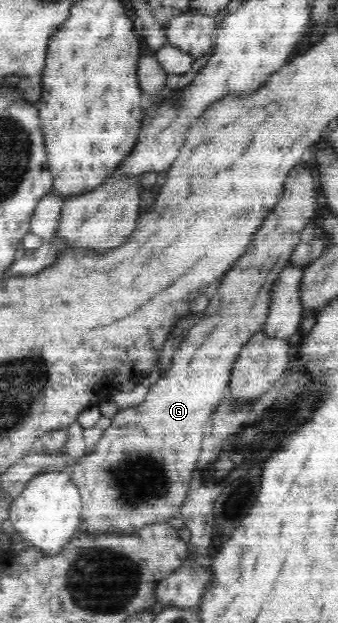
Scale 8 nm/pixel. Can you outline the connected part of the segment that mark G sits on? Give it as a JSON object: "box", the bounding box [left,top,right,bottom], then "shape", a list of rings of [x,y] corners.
{"box":[70,167,321,534],"shape":[[[294,167],[294,169],[288,173],[284,193],[282,193],[280,201],[278,201],[278,203],[271,209],[270,213],[267,213],[263,224],[257,229],[254,237],[250,240],[250,243],[248,243],[244,255],[241,255],[238,258],[238,261],[235,262],[235,264],[223,275],[220,281],[209,292],[209,304],[202,312],[203,316],[192,326],[188,331],[188,334],[185,335],[185,339],[180,343],[180,347],[176,349],[170,369],[160,376],[156,381],[156,384],[149,387],[150,391],[147,394],[145,401],[140,403],[138,407],[119,410],[111,420],[111,425],[106,431],[104,431],[104,435],[102,435],[100,441],[98,441],[98,445],[92,450],[87,451],[84,457],[80,458],[79,463],[74,467],[73,473],[70,474],[70,477],[72,477],[72,483],[74,483],[78,490],[80,490],[80,497],[82,499],[81,522],[79,525],[80,530],[86,534],[135,534],[145,525],[164,523],[167,522],[170,517],[180,516],[183,501],[186,499],[189,490],[189,481],[192,479],[192,475],[196,470],[199,453],[201,452],[203,439],[205,438],[204,431],[212,421],[214,412],[226,397],[233,366],[236,364],[237,358],[240,356],[240,352],[244,348],[245,343],[253,337],[253,334],[256,334],[257,331],[264,328],[265,321],[268,317],[268,305],[270,293],[272,293],[272,285],[276,283],[280,271],[284,269],[286,265],[289,265],[292,251],[294,251],[296,245],[301,242],[300,235],[302,230],[306,227],[307,223],[311,223],[315,219],[318,211],[320,211],[318,209],[318,200],[321,198],[321,195],[316,193],[314,177],[312,177],[312,173],[310,173],[306,167]]]}

